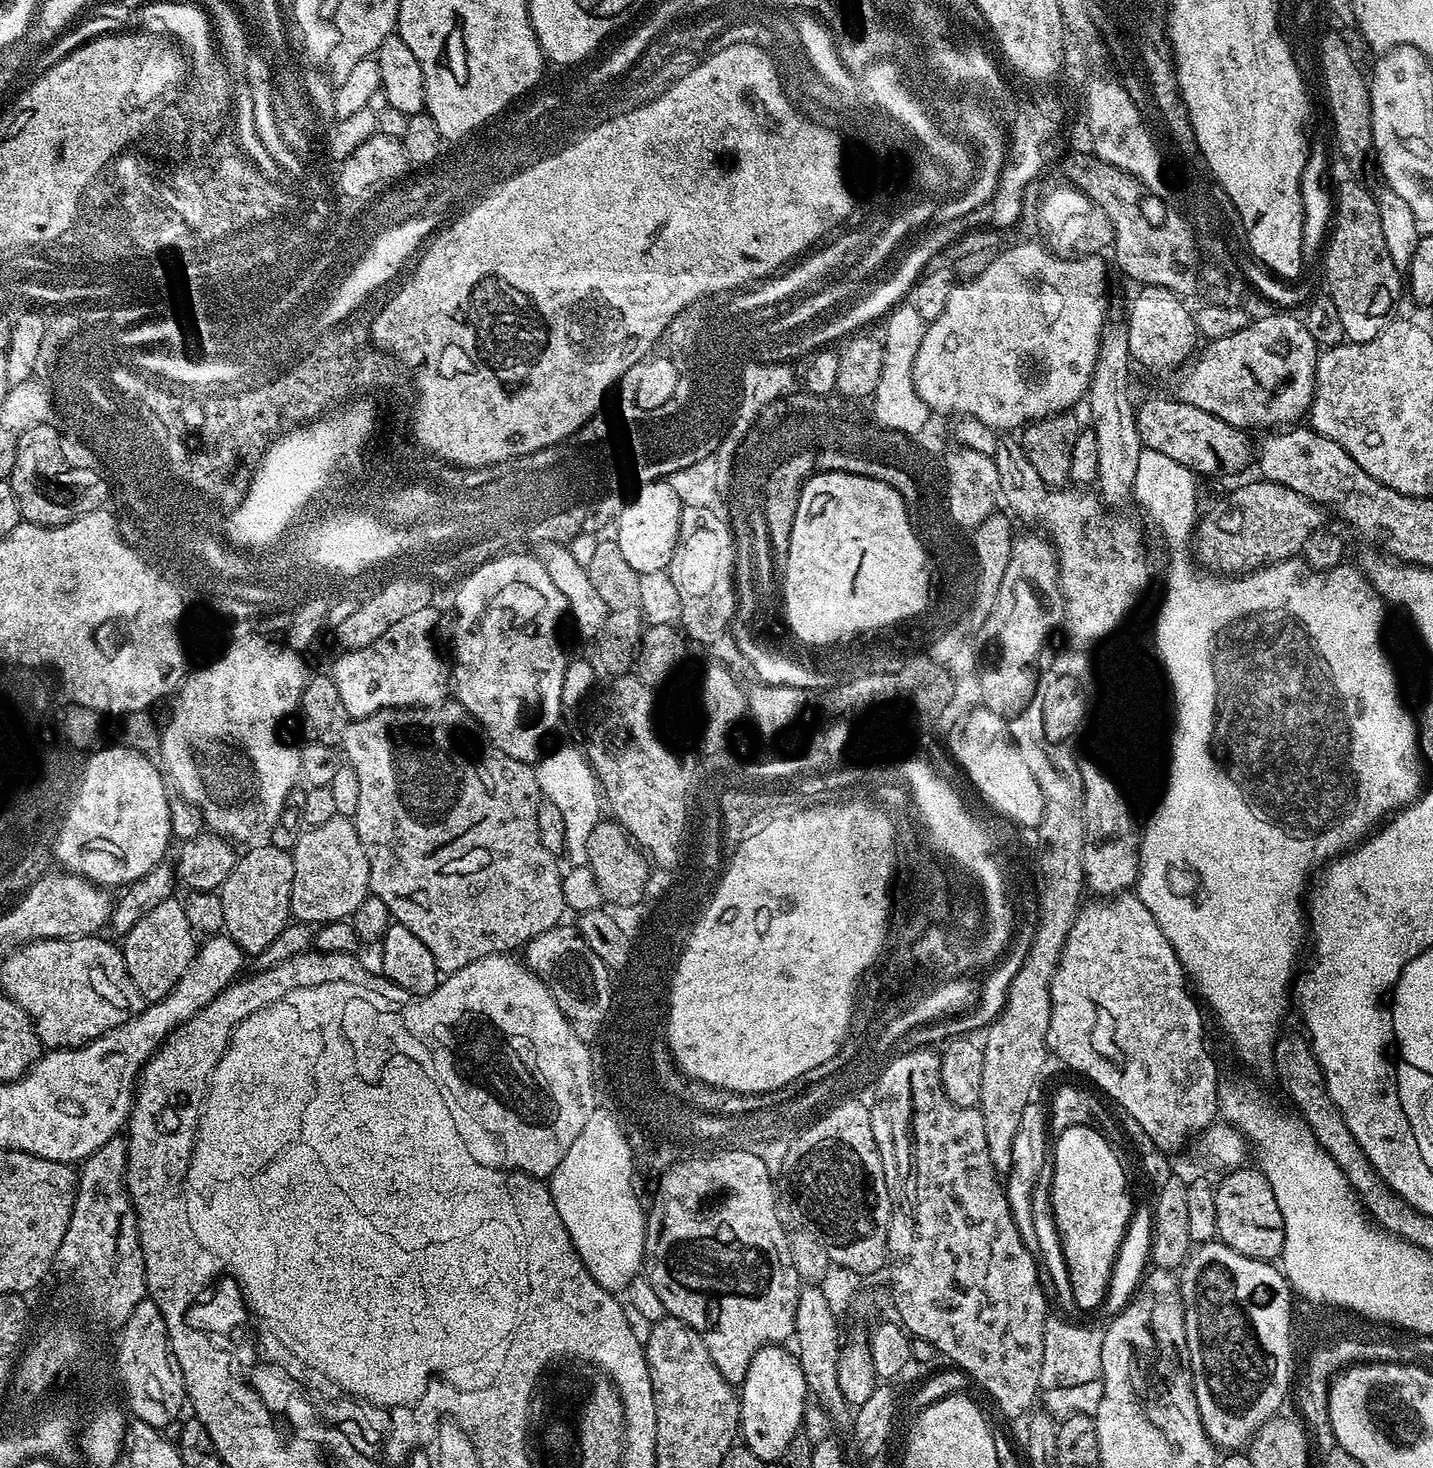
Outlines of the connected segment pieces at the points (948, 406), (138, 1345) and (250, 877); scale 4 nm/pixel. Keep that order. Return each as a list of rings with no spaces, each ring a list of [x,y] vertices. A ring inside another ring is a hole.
[[[1024,242],[1022,244],[1016,244],[1013,248],[1005,247],[999,252],[990,266],[983,270],[982,274],[978,274],[977,277],[972,279],[965,279],[963,282],[957,283],[950,294],[948,303],[946,303],[946,308],[943,310],[942,314],[938,315],[938,318],[931,321],[924,329],[924,338],[922,340],[922,346],[918,348],[918,358],[914,360],[914,370],[912,371],[912,379],[914,379],[914,388],[918,390],[918,396],[922,402],[926,402],[926,406],[933,413],[936,412],[953,412],[953,417],[959,418],[961,416],[973,416],[978,418],[978,422],[986,422],[986,426],[995,428],[997,430],[1020,430],[1023,429],[1025,424],[1031,424],[1034,420],[1041,420],[1047,416],[1053,416],[1059,412],[1067,412],[1069,410],[1075,409],[1076,403],[1080,399],[1082,401],[1089,395],[1089,388],[1092,382],[1092,375],[1094,374],[1095,364],[1098,362],[1099,356],[1099,346],[1100,339],[1102,338],[1104,323],[1108,320],[1110,316],[1110,310],[1108,310],[1108,268],[1104,265],[1104,256],[1097,254],[1094,256],[1085,256],[1083,260],[1063,260],[1061,256],[1055,256],[1053,252],[1049,251],[1043,243],[1034,244],[1032,242]]]
[[[147,1298],[138,1302],[138,1306],[134,1306],[134,1314],[130,1314],[119,1332],[120,1349],[115,1349],[114,1363],[123,1395],[128,1395],[126,1404],[131,1415],[161,1430],[167,1429],[167,1424],[175,1425],[181,1419],[180,1411],[186,1408],[186,1393],[182,1366],[172,1349],[162,1310]]]
[[[263,842],[241,855],[234,870],[220,885],[224,932],[249,957],[256,957],[290,923],[292,907],[290,890],[294,886],[294,862],[291,851],[278,849],[272,843]]]

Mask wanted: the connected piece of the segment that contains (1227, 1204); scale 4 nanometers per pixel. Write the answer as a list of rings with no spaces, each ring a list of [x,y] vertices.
[[[1241,1166],[1233,1168],[1215,1185],[1214,1210],[1218,1210],[1219,1243],[1230,1246],[1246,1258],[1275,1261],[1284,1249],[1284,1223],[1282,1210],[1278,1210],[1278,1198],[1270,1190],[1270,1182],[1259,1167]]]

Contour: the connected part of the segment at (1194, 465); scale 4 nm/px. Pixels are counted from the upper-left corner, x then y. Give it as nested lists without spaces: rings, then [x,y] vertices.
[[[1173,397],[1152,398],[1137,407],[1137,426],[1145,448],[1156,450],[1168,458],[1173,458],[1192,473],[1201,477],[1212,476],[1215,472],[1240,472],[1254,460],[1254,444],[1248,441],[1249,433],[1243,428],[1230,426],[1230,422],[1222,422],[1214,414],[1206,414],[1206,410],[1198,410],[1198,406],[1190,406]]]

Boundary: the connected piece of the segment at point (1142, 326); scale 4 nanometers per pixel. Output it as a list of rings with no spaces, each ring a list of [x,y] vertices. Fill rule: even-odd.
[[[1150,285],[1139,290],[1141,292],[1132,300],[1132,309],[1126,312],[1131,359],[1137,365],[1140,363],[1142,367],[1153,368],[1156,372],[1171,373],[1187,365],[1190,357],[1197,351],[1198,333],[1195,315],[1190,308],[1188,312],[1187,306],[1180,301],[1181,297],[1170,289]]]

